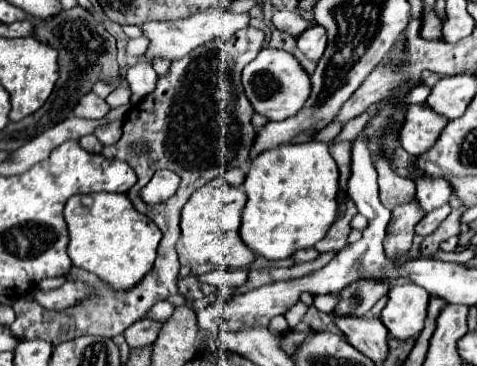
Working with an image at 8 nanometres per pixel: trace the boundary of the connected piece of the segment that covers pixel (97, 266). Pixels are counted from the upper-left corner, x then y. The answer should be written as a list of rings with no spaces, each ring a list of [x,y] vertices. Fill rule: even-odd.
[[[92,193],[87,195],[74,195],[65,205],[65,221],[69,225],[69,257],[75,267],[87,269],[109,283],[113,289],[131,289],[137,285],[145,273],[153,267],[153,261],[157,257],[157,245],[161,241],[159,227],[145,215],[137,213],[137,209],[131,205],[127,193]]]

